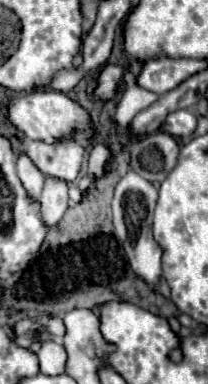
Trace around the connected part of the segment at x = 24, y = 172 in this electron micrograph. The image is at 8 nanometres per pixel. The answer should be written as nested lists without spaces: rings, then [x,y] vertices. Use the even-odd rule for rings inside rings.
[[[23,153],[19,159],[17,159],[17,175],[25,187],[25,191],[29,193],[29,197],[33,201],[37,201],[41,197],[41,189],[43,189],[43,183],[45,183],[45,177],[43,173],[31,163],[31,159]]]

